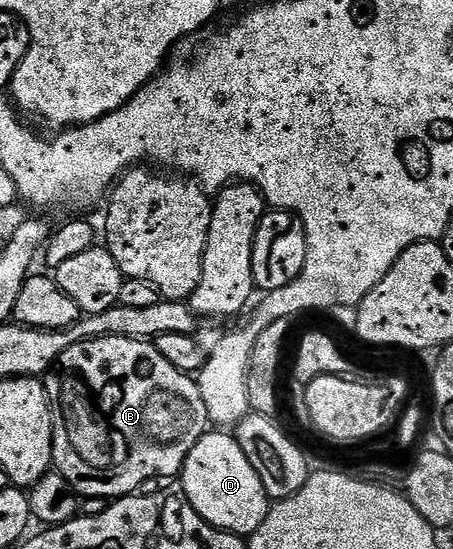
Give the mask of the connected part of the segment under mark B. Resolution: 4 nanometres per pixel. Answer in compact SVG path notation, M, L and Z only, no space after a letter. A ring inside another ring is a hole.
M94 337L90 341L81 341L64 355L60 355L57 366L51 368L44 381L46 393L50 396L50 407L54 410L54 464L53 468L83 498L86 497L106 497L105 499L117 499L127 495L134 495L145 481L150 481L153 477L174 477L177 478L182 471L182 465L188 459L192 447L208 432L211 424L208 411L204 407L204 399L198 390L198 382L189 373L181 373L164 355L160 355L157 344L150 341L137 341L136 339L124 339L123 337Z

